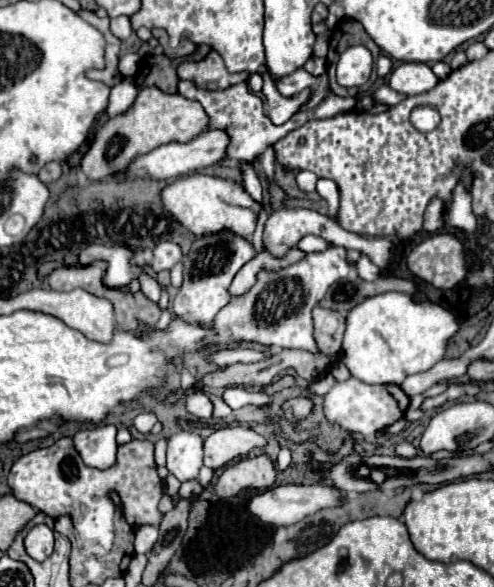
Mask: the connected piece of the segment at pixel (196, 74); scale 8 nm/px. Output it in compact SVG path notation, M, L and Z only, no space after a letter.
M212 51L202 61L186 61L178 67L178 79L188 79L198 85L198 89L228 89L230 85L248 81L248 73L228 73L222 57Z

